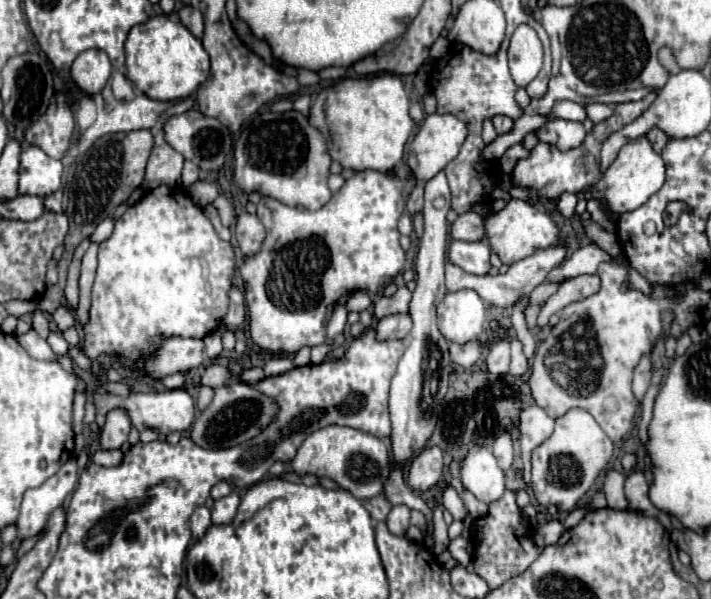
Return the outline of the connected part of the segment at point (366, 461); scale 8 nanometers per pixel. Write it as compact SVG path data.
M332 424L312 432L302 442L296 458L292 460L292 470L298 476L316 474L320 478L336 480L344 490L352 492L358 500L364 500L378 496L384 490L384 484L390 476L390 458L388 448L380 438L362 430Z

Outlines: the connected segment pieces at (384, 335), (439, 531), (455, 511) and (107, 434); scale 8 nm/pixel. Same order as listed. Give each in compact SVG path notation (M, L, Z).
M406 314L386 316L376 324L376 338L378 340L388 340L388 338L404 340L408 336L410 328L412 328L412 320Z
M436 502L434 506L434 554L440 554L448 546L448 534L446 534L446 522L442 518L442 506Z
M448 486L448 488L444 490L444 494L442 494L442 504L444 504L444 508L454 516L454 520L464 520L464 518L468 516L468 510L466 510L462 498L458 496L458 492L456 492L452 486Z
M114 408L106 414L106 424L102 428L102 436L100 436L100 446L104 450L114 450L120 448L126 442L126 436L130 432L132 424L128 420L126 410L122 408Z

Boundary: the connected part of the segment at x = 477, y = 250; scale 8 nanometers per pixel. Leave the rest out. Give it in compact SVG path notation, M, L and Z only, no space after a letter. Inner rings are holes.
M454 240L448 248L448 258L452 264L460 266L468 274L486 276L492 268L490 248L486 242L460 242Z

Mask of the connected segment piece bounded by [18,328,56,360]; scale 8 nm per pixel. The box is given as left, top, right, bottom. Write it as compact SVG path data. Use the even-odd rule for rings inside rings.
M28 330L26 334L22 334L22 336L18 336L18 342L26 348L26 352L32 356L32 358L36 358L36 360L52 360L56 354L52 352L52 348L50 348L50 344L44 340L44 338L40 338L38 336L38 332L36 330Z

